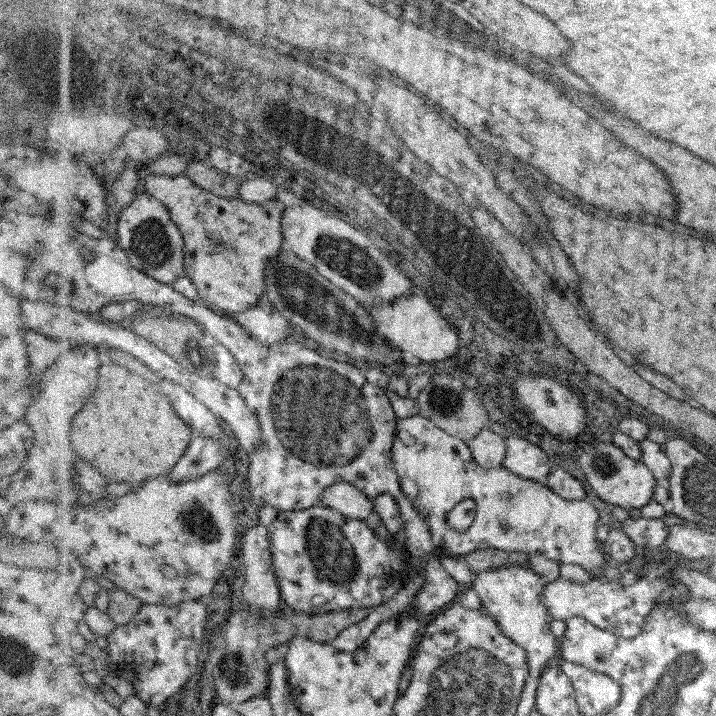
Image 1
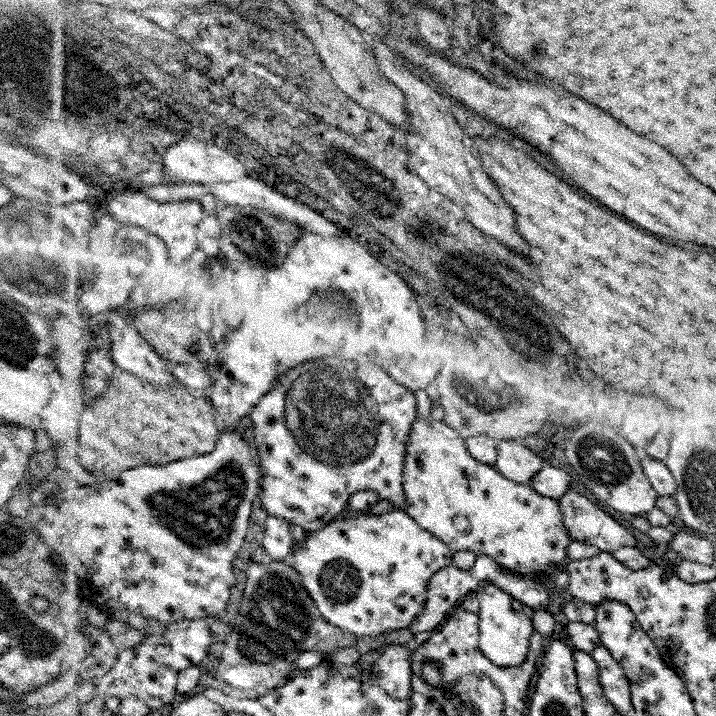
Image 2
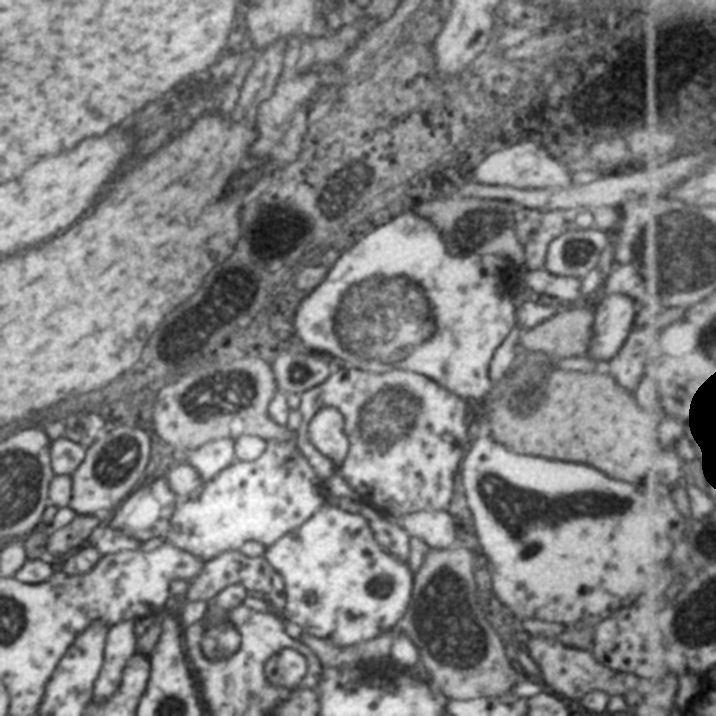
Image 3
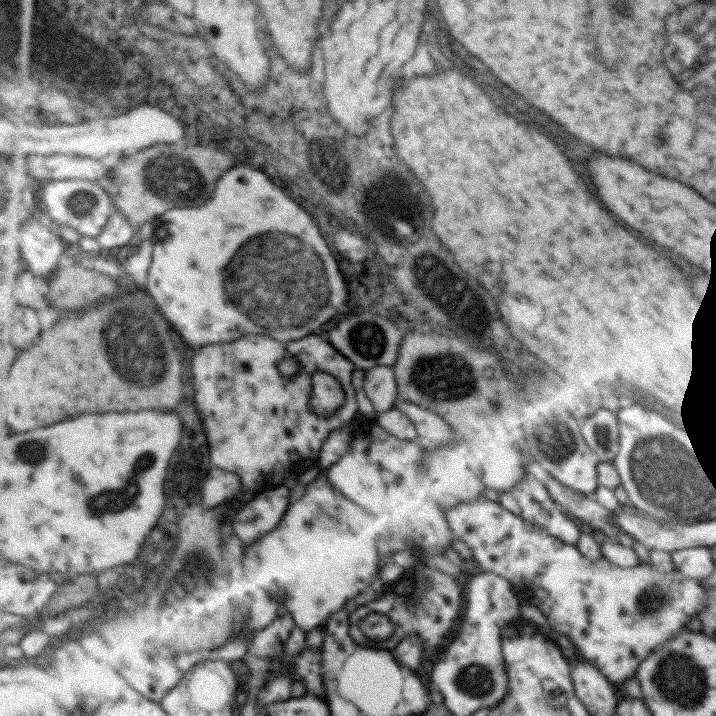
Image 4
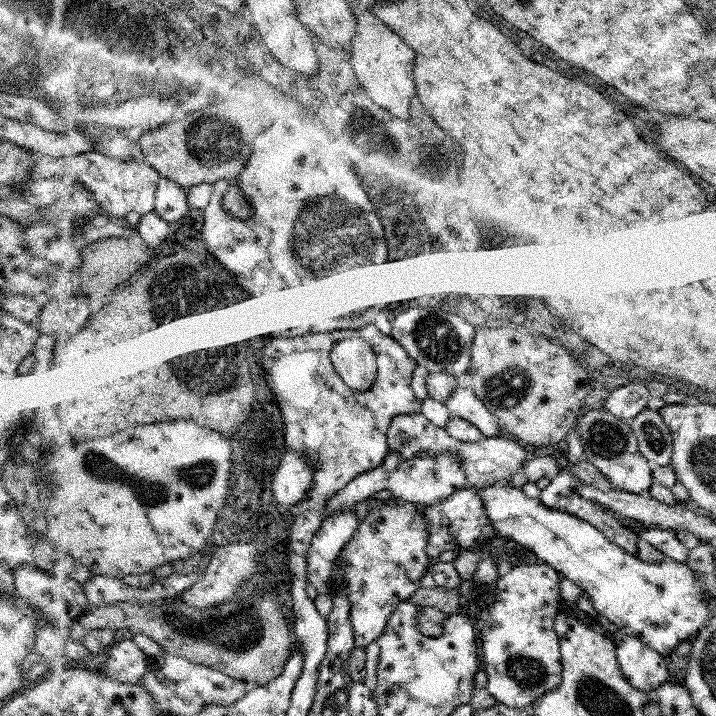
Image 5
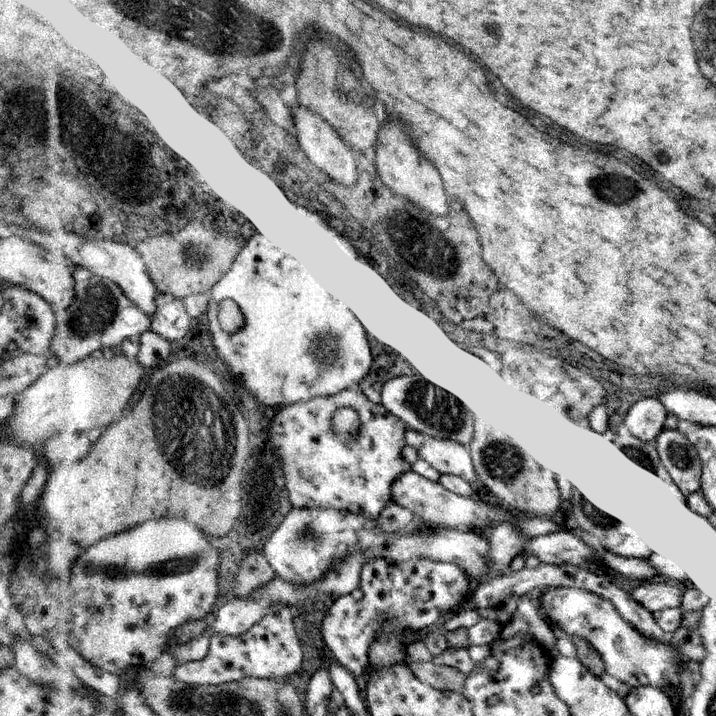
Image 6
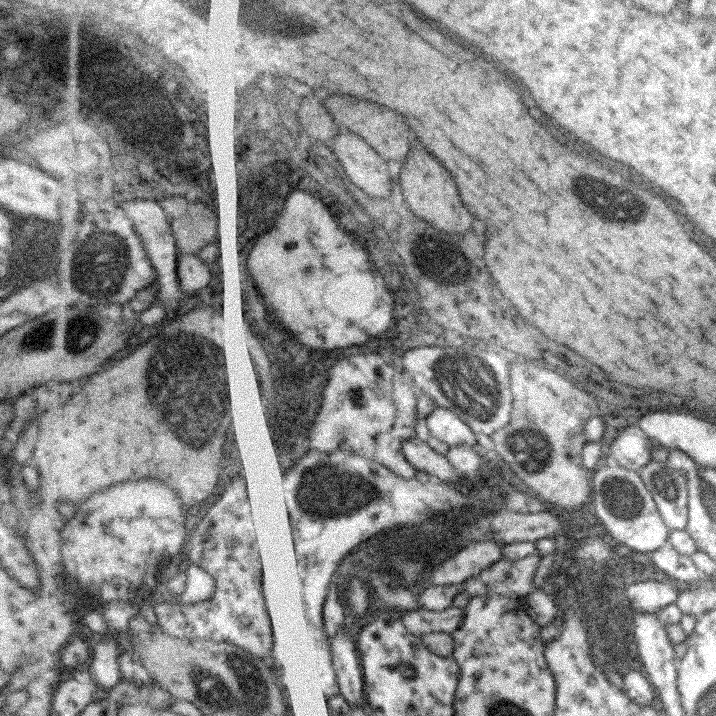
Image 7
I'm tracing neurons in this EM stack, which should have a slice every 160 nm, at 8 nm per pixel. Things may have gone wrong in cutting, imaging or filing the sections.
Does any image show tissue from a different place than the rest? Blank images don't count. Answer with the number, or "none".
none

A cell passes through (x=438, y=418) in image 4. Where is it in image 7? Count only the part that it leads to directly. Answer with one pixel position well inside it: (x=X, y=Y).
(x=444, y=424)

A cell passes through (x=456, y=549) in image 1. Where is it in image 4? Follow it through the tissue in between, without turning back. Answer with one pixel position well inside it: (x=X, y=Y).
(x=378, y=471)

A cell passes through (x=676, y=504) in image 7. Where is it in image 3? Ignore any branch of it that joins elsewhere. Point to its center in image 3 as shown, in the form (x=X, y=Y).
(x=65, y=455)

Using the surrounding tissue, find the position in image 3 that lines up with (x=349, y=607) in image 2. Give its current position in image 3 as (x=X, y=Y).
(x=373, y=605)

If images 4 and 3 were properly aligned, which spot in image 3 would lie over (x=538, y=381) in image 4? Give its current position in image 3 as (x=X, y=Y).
(x=119, y=397)

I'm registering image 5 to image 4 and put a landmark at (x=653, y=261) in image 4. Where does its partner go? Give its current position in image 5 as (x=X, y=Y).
(x=688, y=191)

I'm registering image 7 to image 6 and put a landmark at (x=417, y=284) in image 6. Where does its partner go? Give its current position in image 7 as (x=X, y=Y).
(x=422, y=284)

